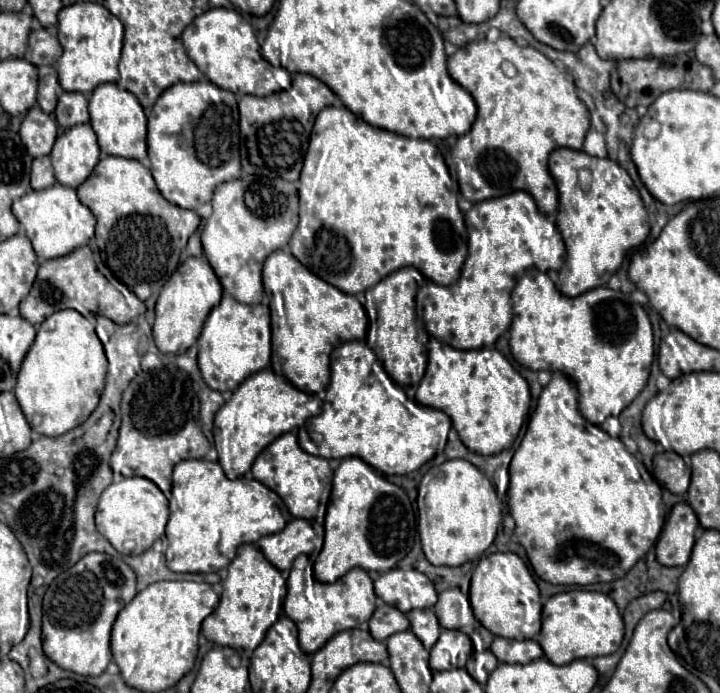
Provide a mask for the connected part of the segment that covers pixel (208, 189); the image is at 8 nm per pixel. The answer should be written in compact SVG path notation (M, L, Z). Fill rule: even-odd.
M176 83L158 97L148 115L152 177L162 197L182 209L208 203L216 185L240 177L238 143L236 97L212 83Z

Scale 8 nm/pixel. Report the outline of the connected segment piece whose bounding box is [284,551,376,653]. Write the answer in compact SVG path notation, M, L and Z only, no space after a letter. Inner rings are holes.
M313 551L311 554L301 554L295 559L290 570L290 577L288 577L288 595L284 601L284 611L296 623L298 641L300 641L302 651L306 653L318 651L338 631L354 629L356 625L368 621L376 609L372 579L360 567L350 569L336 583L327 584L317 581L314 577L313 566L318 553L318 551Z

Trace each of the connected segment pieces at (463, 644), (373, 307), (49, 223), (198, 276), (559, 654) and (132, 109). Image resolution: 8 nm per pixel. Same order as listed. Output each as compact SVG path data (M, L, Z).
M444 629L440 633L438 643L430 651L430 669L444 671L444 669L464 667L470 655L472 655L470 637L460 631Z
M414 267L398 269L365 293L364 307L370 326L366 342L379 362L386 367L386 373L398 385L412 385L422 379L427 367L425 346L430 339L422 322L415 322L418 285L410 271L416 271L416 269Z
M54 185L42 191L30 191L12 203L12 213L26 229L26 235L32 241L34 251L40 259L54 259L68 255L70 251L88 245L88 241L94 237L96 217L86 205L80 203L76 189L72 187Z
M188 257L178 271L164 283L156 301L156 321L152 325L154 343L162 353L184 353L192 347L202 331L202 325L214 305L222 299L222 285L204 257Z
M570 591L552 595L542 609L542 631L538 643L548 661L566 665L574 659L592 659L614 653L624 637L624 621L616 603L598 591Z
M116 83L98 85L90 95L90 125L104 153L138 161L146 157L146 115L134 93L120 89Z

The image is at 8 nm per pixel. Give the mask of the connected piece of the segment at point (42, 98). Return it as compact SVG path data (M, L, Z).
M56 75L40 77L40 83L38 83L38 105L42 107L42 111L52 113L56 109L58 93L60 93L60 85L58 85L58 77Z

